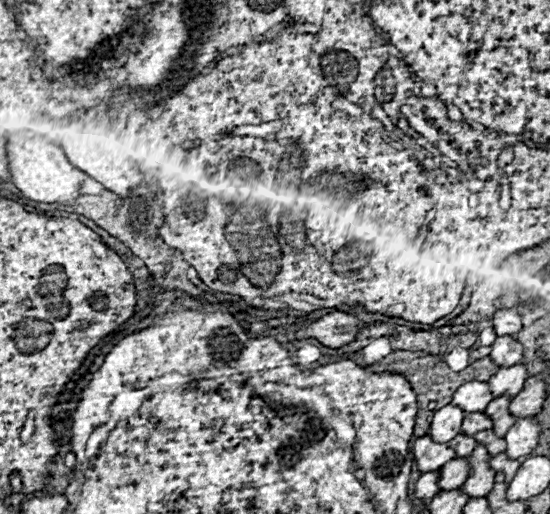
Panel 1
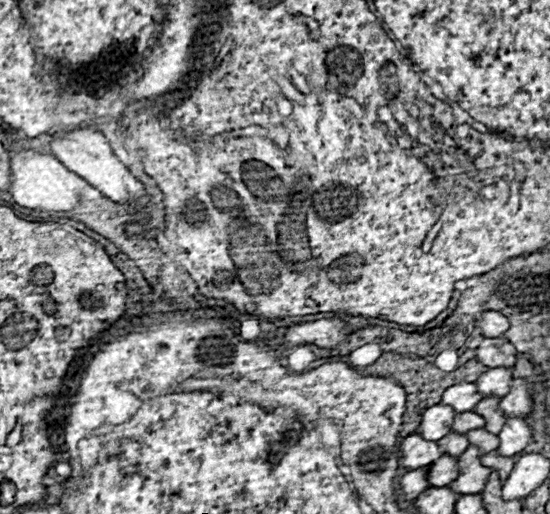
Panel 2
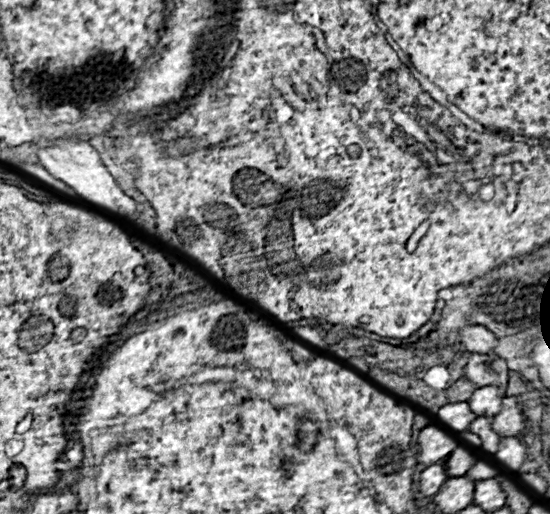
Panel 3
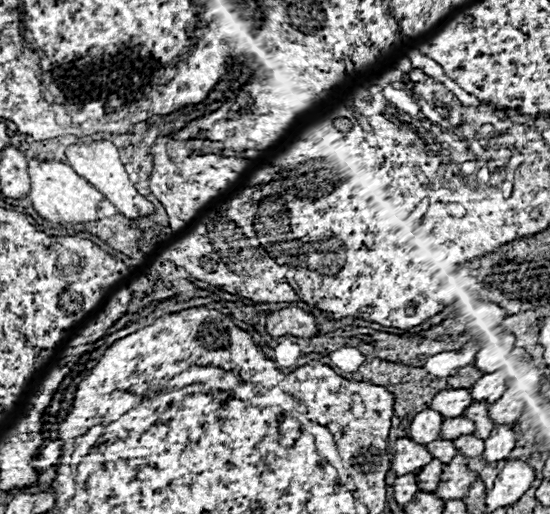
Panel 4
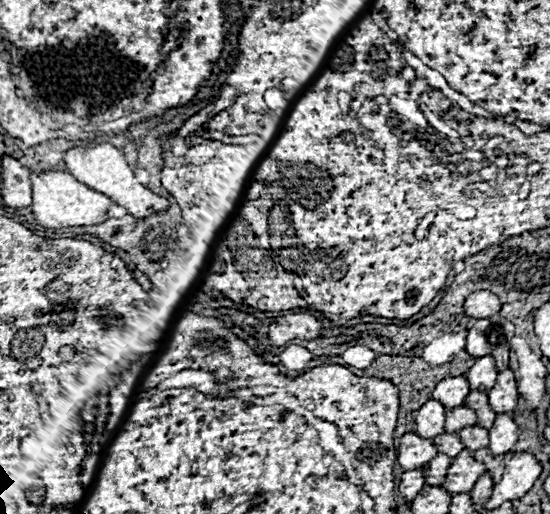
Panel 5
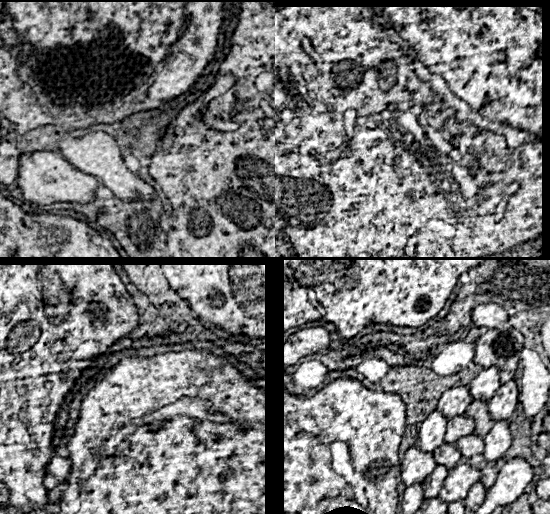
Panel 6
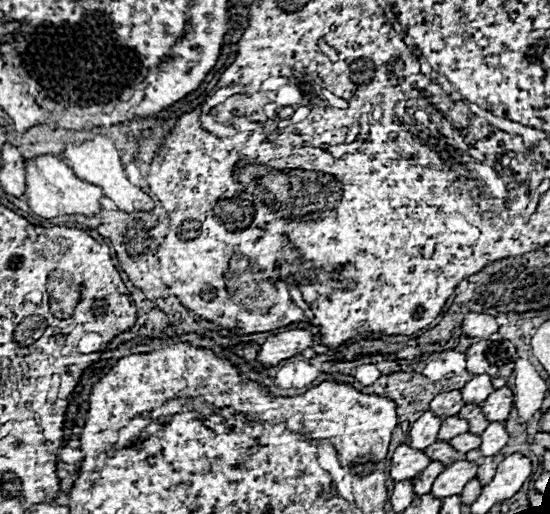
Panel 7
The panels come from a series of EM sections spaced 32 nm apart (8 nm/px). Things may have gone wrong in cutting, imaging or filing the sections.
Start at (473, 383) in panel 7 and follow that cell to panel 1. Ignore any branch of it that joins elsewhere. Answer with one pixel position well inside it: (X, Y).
(509, 380)

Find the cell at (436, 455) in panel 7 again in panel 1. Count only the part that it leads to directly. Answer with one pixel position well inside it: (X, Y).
(464, 444)

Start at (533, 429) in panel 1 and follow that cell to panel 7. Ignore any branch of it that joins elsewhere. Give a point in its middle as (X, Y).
(495, 438)

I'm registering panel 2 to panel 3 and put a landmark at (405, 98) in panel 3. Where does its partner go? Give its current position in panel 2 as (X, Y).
(406, 93)

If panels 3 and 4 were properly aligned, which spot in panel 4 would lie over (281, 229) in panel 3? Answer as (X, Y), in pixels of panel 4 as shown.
(272, 207)

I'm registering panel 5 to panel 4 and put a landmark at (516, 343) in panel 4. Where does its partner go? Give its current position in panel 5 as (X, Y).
(515, 332)

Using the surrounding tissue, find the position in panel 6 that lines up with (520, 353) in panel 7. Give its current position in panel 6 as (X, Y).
(527, 344)

